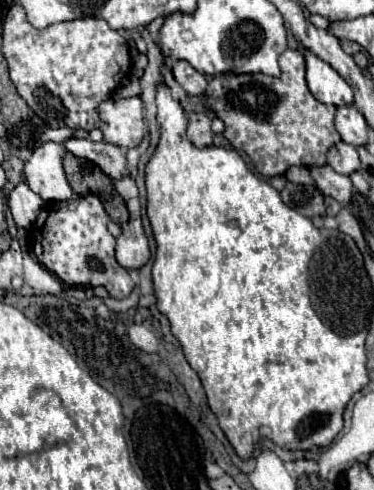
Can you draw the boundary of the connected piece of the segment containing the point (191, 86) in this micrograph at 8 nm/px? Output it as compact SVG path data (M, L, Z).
M175 60L173 66L173 76L175 80L183 86L187 94L203 94L205 92L205 76L199 74L187 60Z

